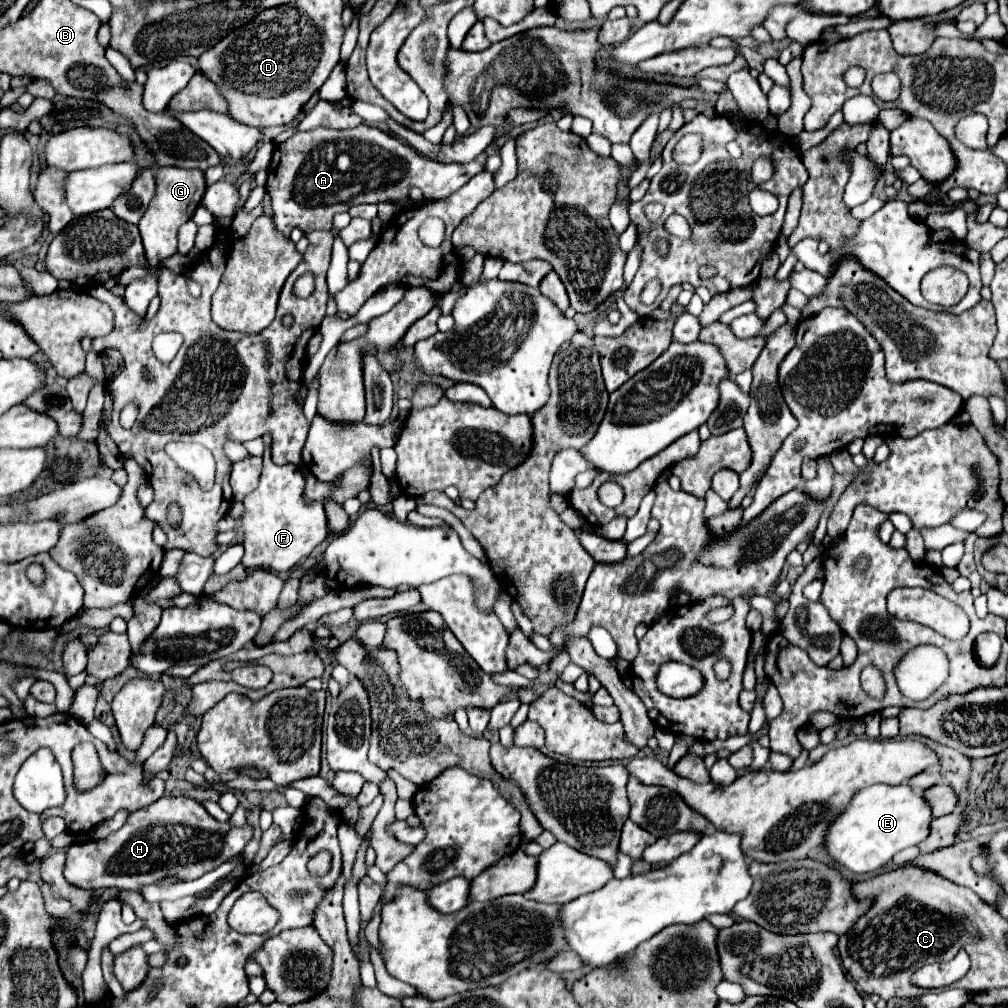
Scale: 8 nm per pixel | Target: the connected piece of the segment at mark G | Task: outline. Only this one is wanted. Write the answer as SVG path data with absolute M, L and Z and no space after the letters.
M166 166L155 170L156 194L140 220L138 228L144 242L146 260L152 268L156 268L164 258L176 254L176 232L178 228L188 222L202 202L202 196L206 192L206 180L204 172L194 169L184 169L175 166Z

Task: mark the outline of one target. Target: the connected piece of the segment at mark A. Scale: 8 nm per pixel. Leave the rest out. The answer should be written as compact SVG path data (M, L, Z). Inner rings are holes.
M368 124L348 130L320 126L296 132L286 142L278 144L268 166L266 194L272 202L274 228L286 238L290 238L294 228L300 228L302 232L328 230L332 226L332 216L336 212L346 212L352 204L378 204L392 200L406 206L408 190L412 186L418 186L424 192L424 198L448 198L486 168L486 158L486 152L482 152L470 164L432 164L432 160L416 156L408 144ZM352 164L358 164L358 174L346 174Z

